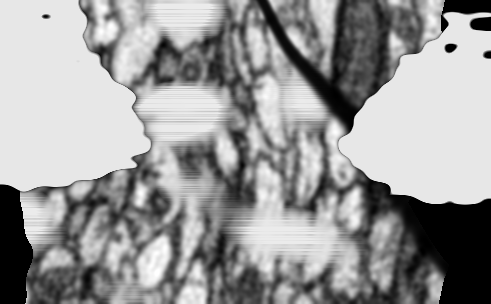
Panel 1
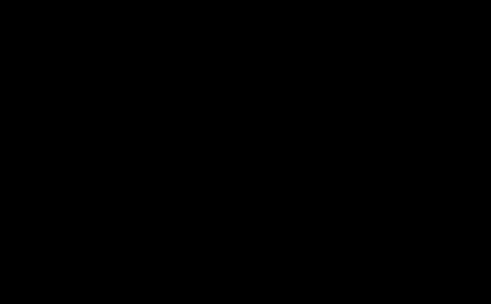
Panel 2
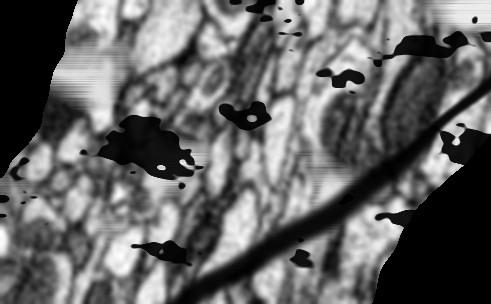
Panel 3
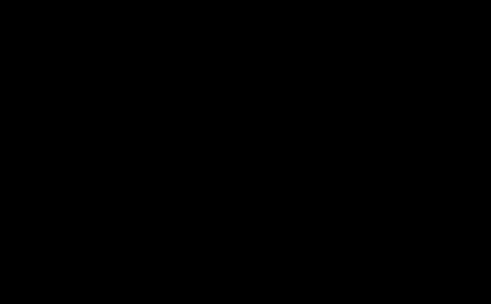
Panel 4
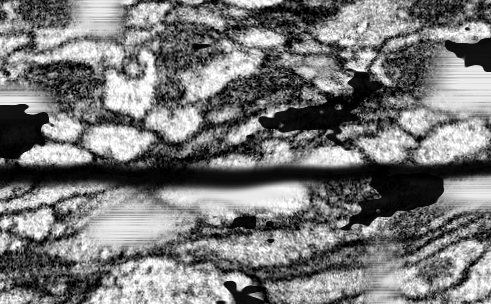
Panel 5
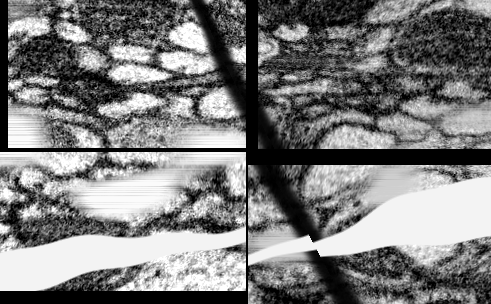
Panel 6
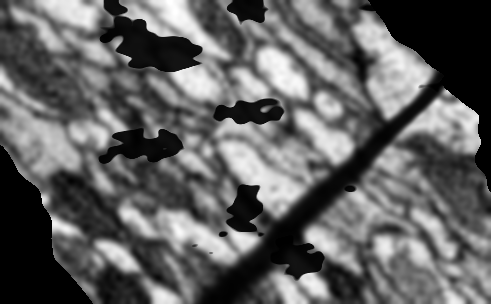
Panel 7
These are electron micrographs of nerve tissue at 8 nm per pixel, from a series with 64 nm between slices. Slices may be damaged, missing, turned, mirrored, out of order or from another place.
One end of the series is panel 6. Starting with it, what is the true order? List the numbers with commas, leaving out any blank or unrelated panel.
6, 7, 5, 3, 1

